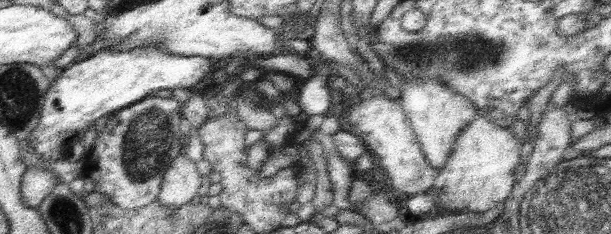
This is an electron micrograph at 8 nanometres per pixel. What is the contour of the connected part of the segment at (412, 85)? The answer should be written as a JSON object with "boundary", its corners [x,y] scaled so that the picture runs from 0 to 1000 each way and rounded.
{"boundary":[[[656,316],[651,325],[661,342],[651,440],[664,487],[664,517],[671,521],[674,551],[684,573],[699,684],[715,722],[723,722],[730,709],[753,568],[779,509],[781,462],[764,415],[753,410],[751,393],[740,393],[725,342],[696,350],[682,333],[668,342]]]}

